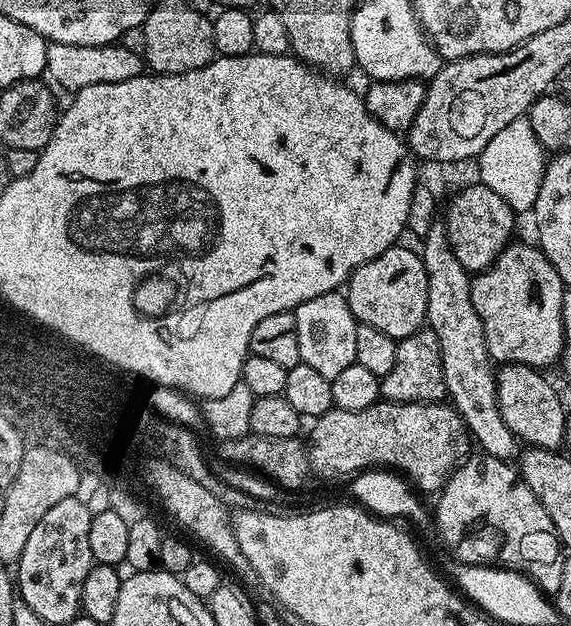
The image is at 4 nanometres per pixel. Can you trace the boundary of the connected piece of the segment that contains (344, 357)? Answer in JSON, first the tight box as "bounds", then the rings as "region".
{"bounds":[293,291,359,381],"region":[[[341,291],[320,294],[320,298],[308,298],[308,302],[295,308],[293,314],[301,363],[312,366],[312,370],[324,374],[324,378],[330,381],[336,378],[336,374],[342,373],[347,366],[355,363],[356,330],[359,323]]]}

